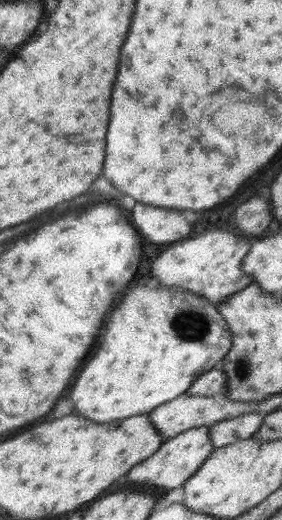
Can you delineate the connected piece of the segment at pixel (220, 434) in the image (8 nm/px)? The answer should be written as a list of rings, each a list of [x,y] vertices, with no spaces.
[[[249,412],[210,425],[209,437],[215,448],[227,446],[238,440],[249,439],[259,429],[264,415]]]

